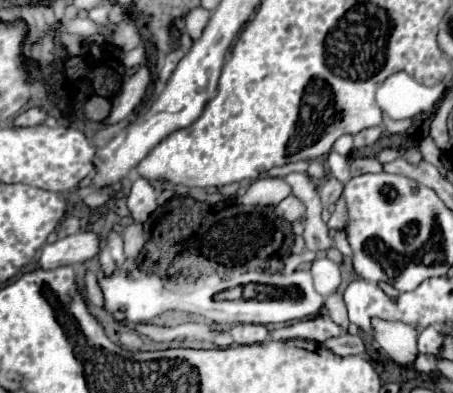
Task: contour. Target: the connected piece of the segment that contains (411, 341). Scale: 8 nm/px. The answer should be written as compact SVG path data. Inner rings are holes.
M373 320L373 340L375 344L399 366L413 368L417 350L419 330L405 322L389 322L389 320Z

